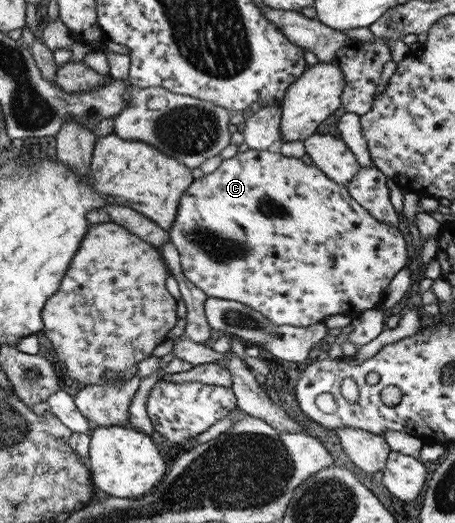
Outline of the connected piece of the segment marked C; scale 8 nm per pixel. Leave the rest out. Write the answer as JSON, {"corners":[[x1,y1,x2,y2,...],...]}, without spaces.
{"corners":[[274,148,271,150,247,149,244,152,237,152,231,158,222,159,214,172,193,179,192,184,180,195,175,219,167,233,169,244,172,244,179,254,182,274,207,297,245,304,252,310,263,314,274,325,302,327,320,323,332,314,344,314,353,319,363,310,377,307,380,304,383,299,383,291,388,283,406,264,408,257,411,257,408,240,402,237,399,228,399,226,390,226,372,218,367,210,350,198,345,186,332,182,314,166,306,166,299,158,282,156]]}

